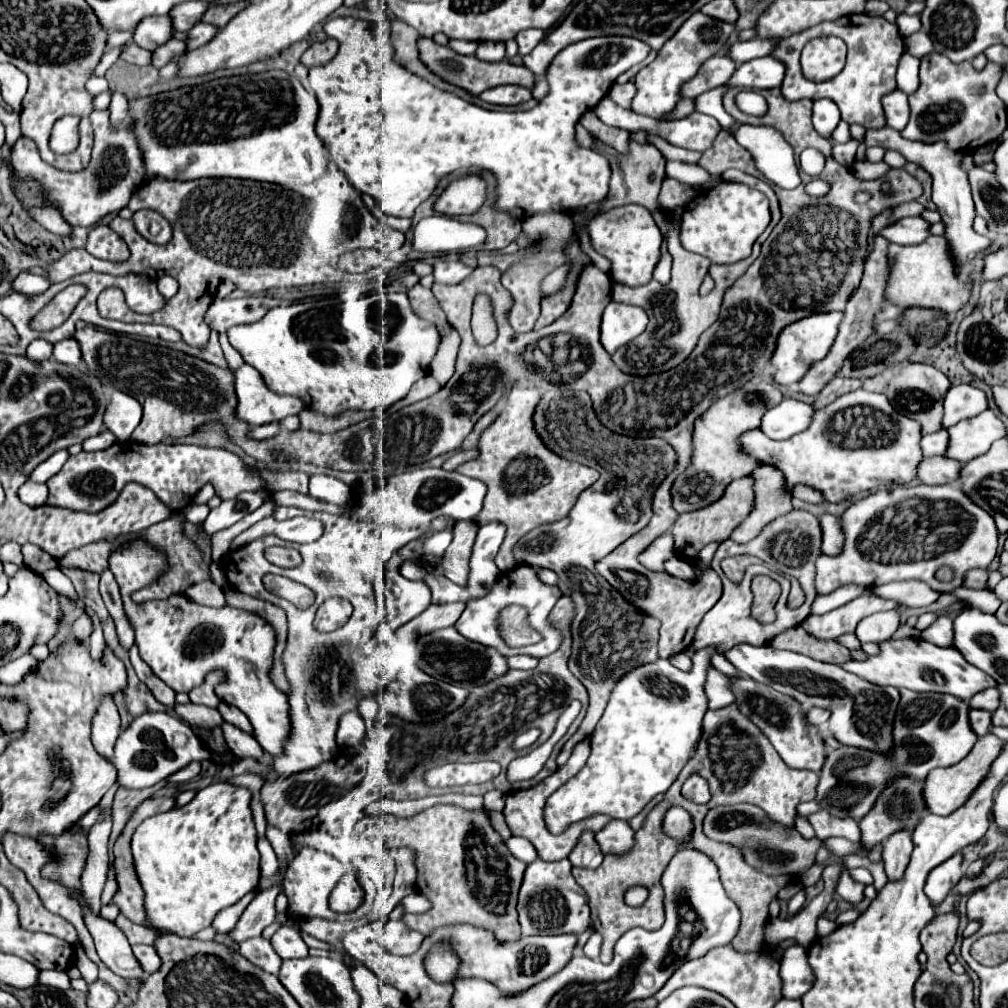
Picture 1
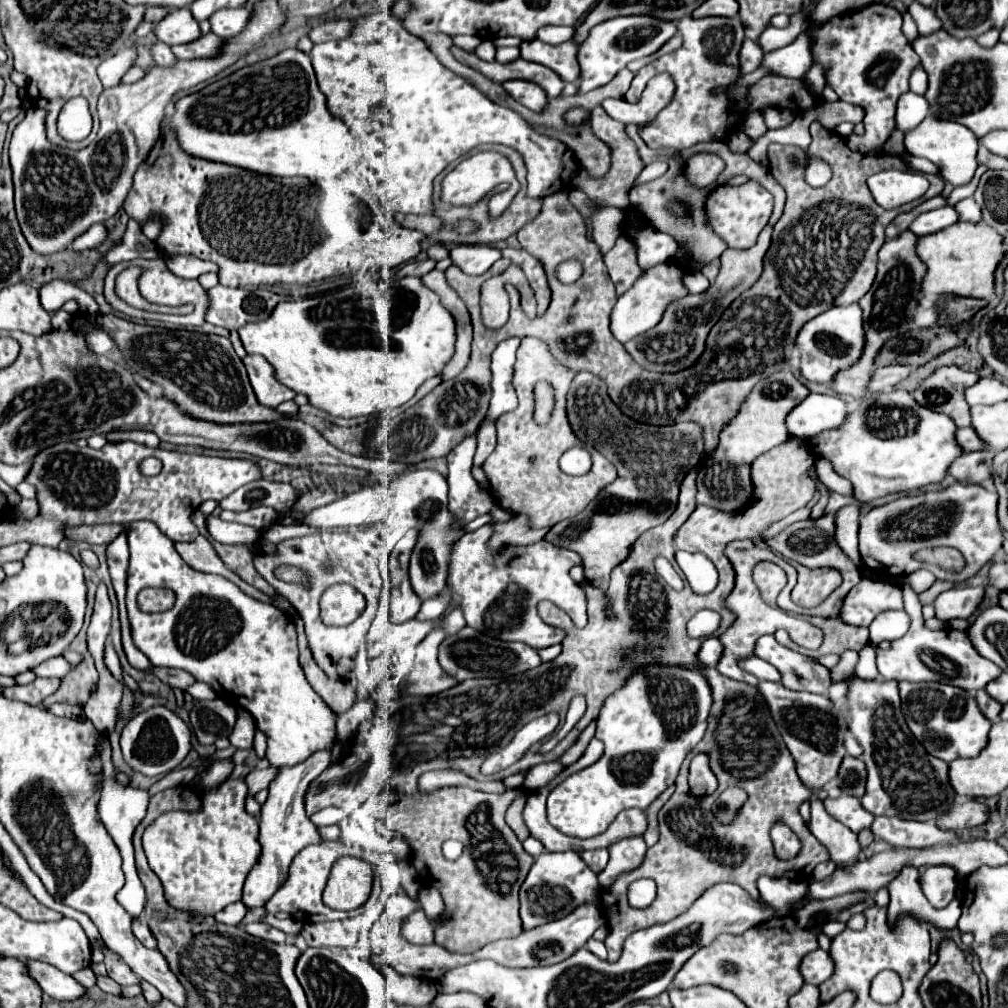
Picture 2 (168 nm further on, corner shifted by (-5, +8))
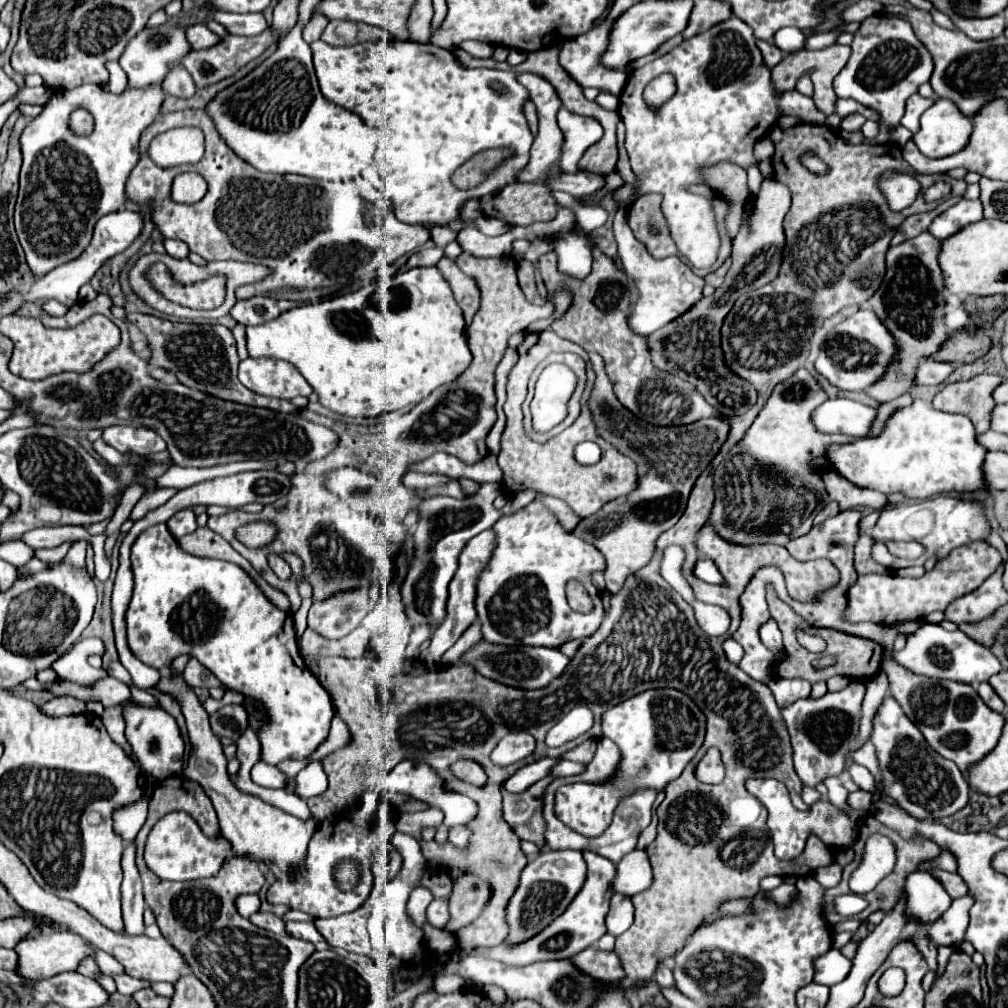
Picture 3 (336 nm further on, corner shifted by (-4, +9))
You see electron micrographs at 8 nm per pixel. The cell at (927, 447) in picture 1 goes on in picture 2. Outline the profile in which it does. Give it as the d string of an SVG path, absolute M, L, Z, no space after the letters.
M965 427L965 429L957 429L955 431L955 439L957 443L963 447L963 451L977 451L981 449L983 441L979 437L975 437L977 433L971 429L971 427Z

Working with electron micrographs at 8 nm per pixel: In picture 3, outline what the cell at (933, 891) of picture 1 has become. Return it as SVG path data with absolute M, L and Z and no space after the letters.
M914 872L906 880L906 910L908 920L920 920L924 924L936 922L950 906L952 898L942 884L930 874Z

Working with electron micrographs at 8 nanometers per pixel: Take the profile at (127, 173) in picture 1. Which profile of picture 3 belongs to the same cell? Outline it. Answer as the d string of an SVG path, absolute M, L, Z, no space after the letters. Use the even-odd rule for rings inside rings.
M90 84L74 90L56 90L48 100L48 104L44 106L44 112L26 126L20 138L24 164L20 172L20 194L16 202L14 222L16 222L20 244L26 252L26 262L30 264L30 272L36 278L42 278L56 266L62 266L78 258L78 254L82 254L90 244L94 224L102 216L110 212L118 212L118 208L128 200L126 178L130 176L130 170L138 164L140 158L140 148L138 148L140 134L154 122L164 98L166 94L162 92L162 86L150 86L142 90L128 88L120 96L110 94L108 90L100 90L98 86L94 88ZM78 108L88 110L96 118L96 128L88 136L76 136L68 128L68 116ZM40 156L44 158L42 174L36 168Z

